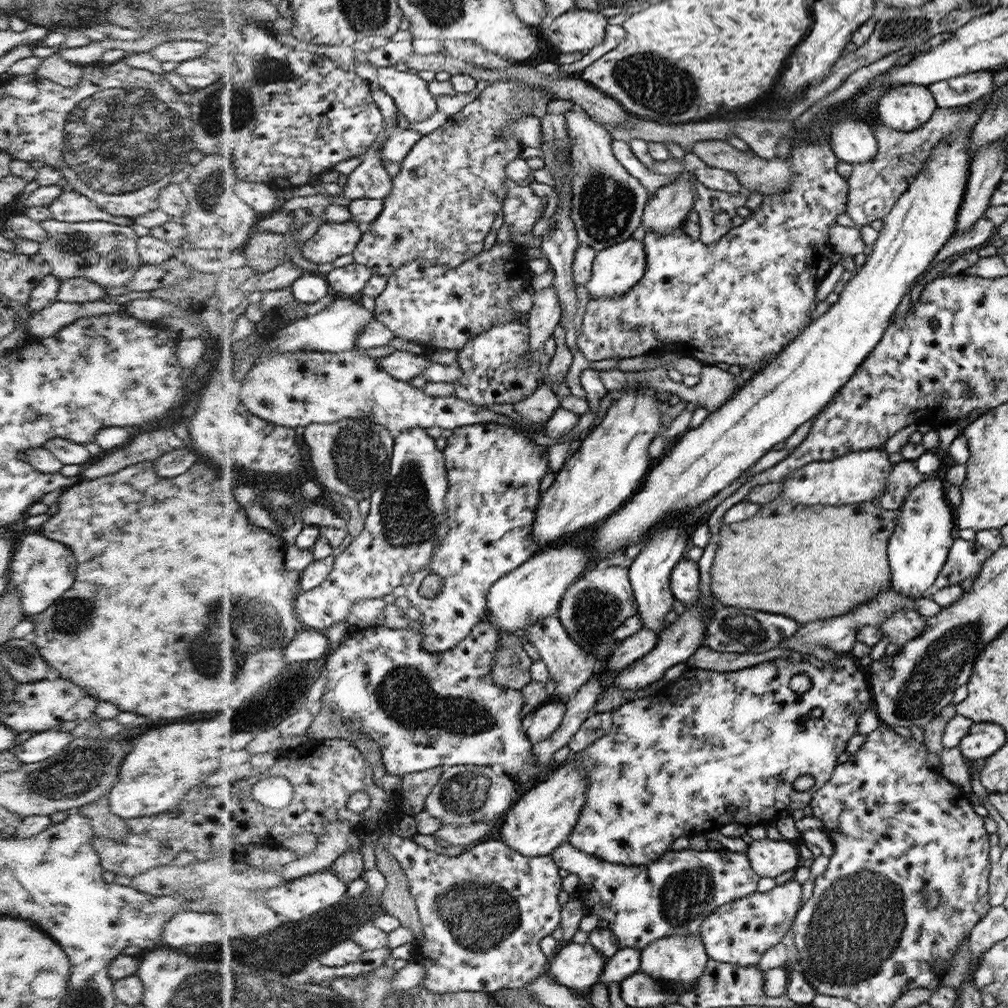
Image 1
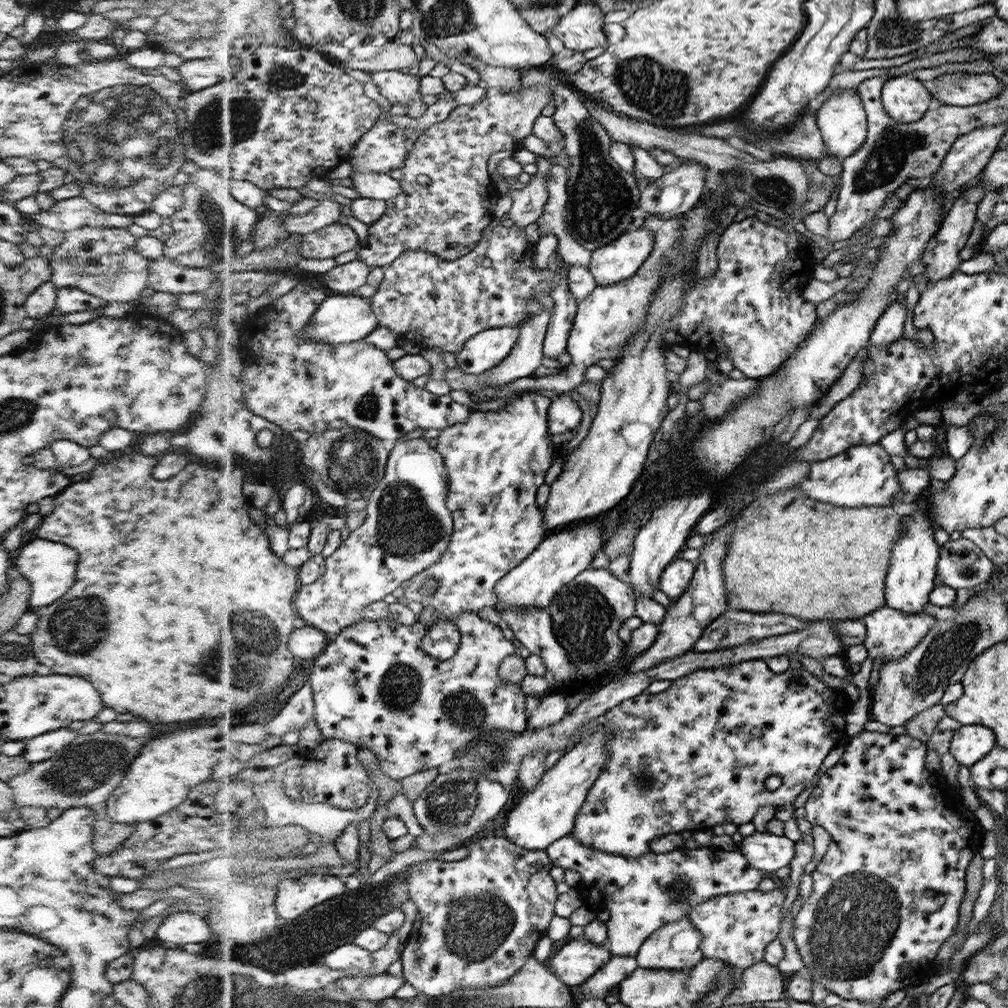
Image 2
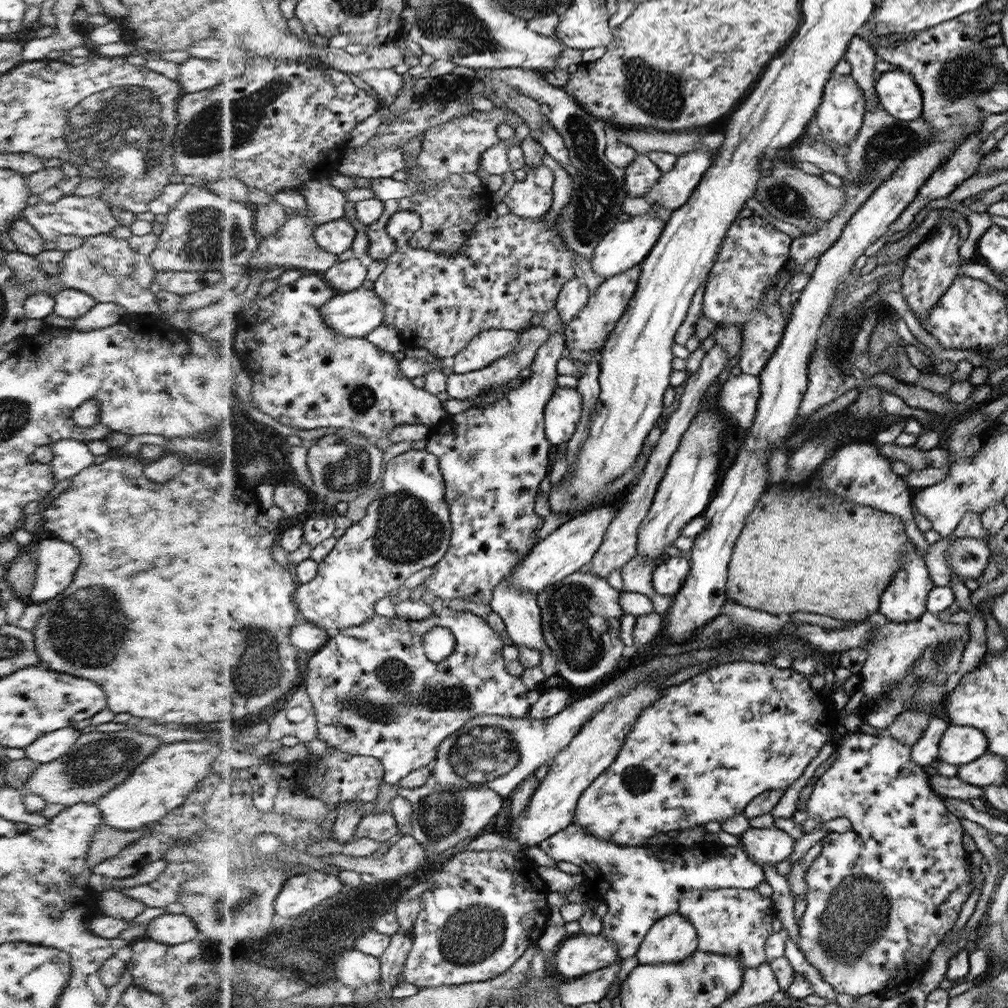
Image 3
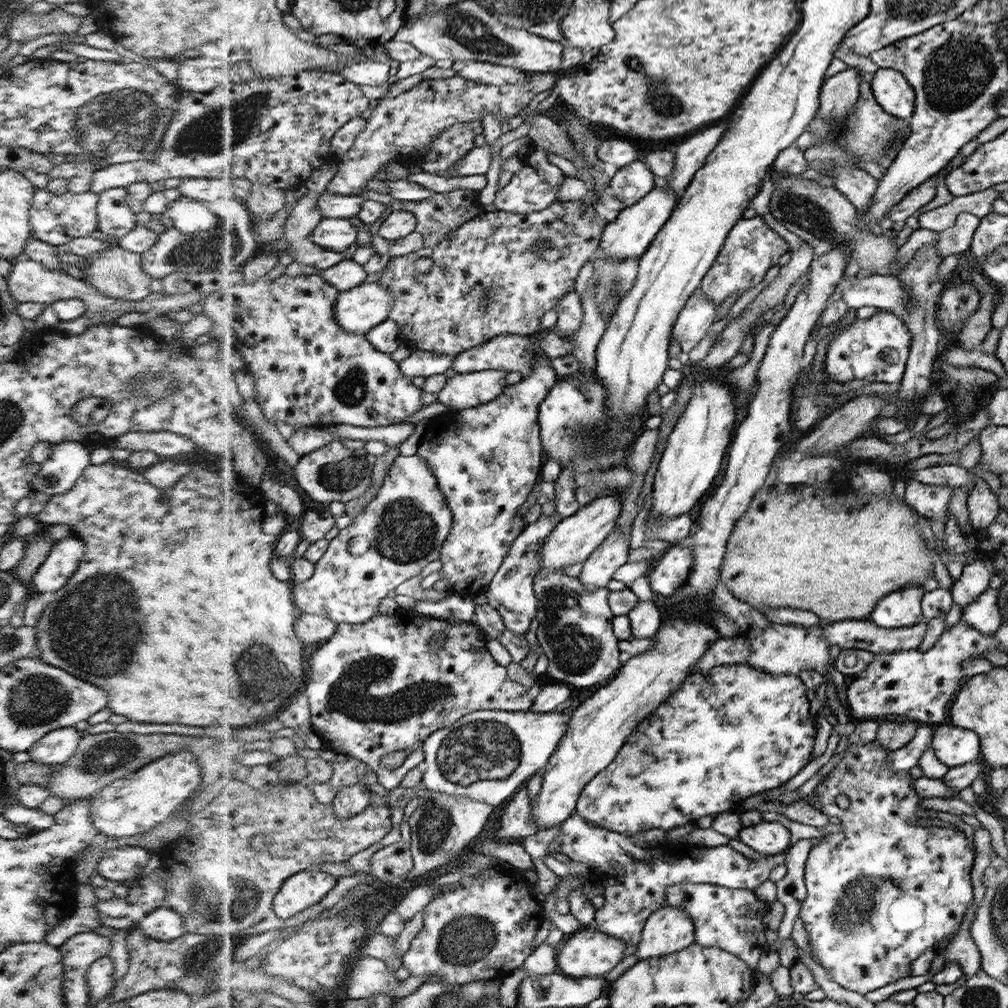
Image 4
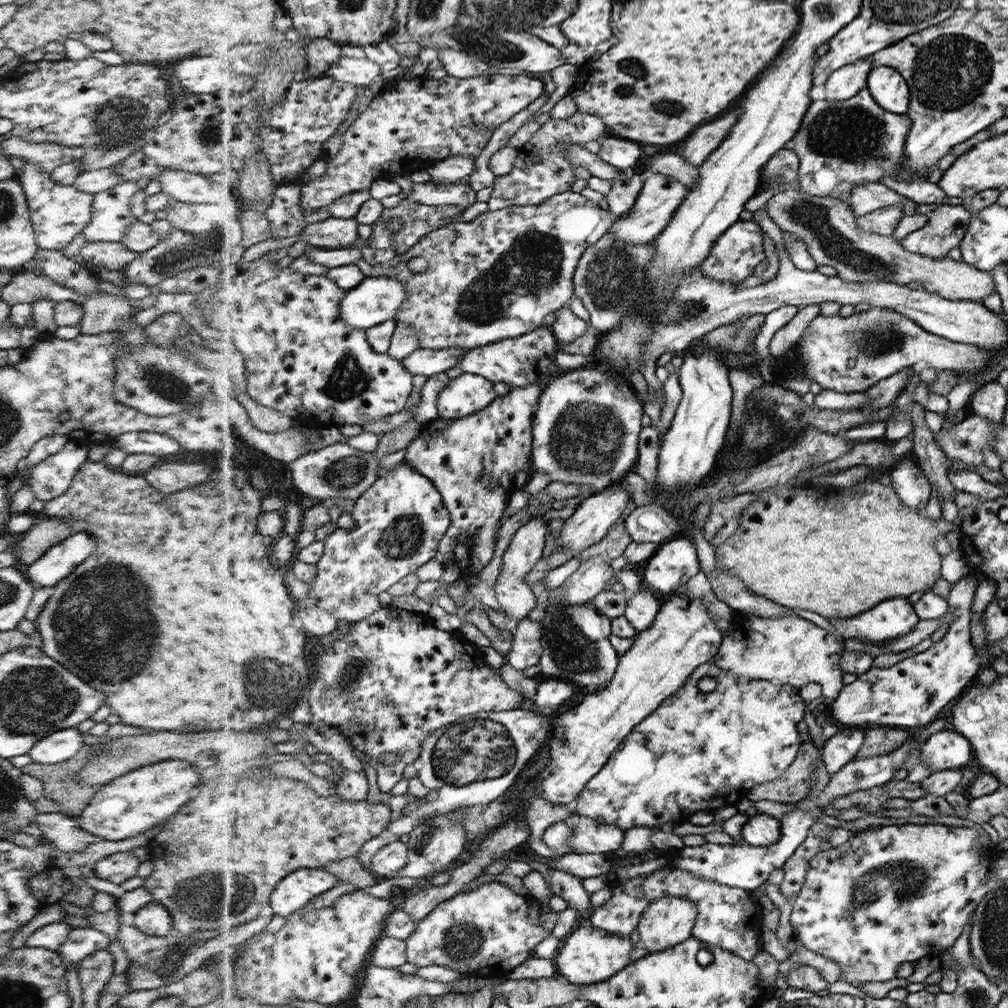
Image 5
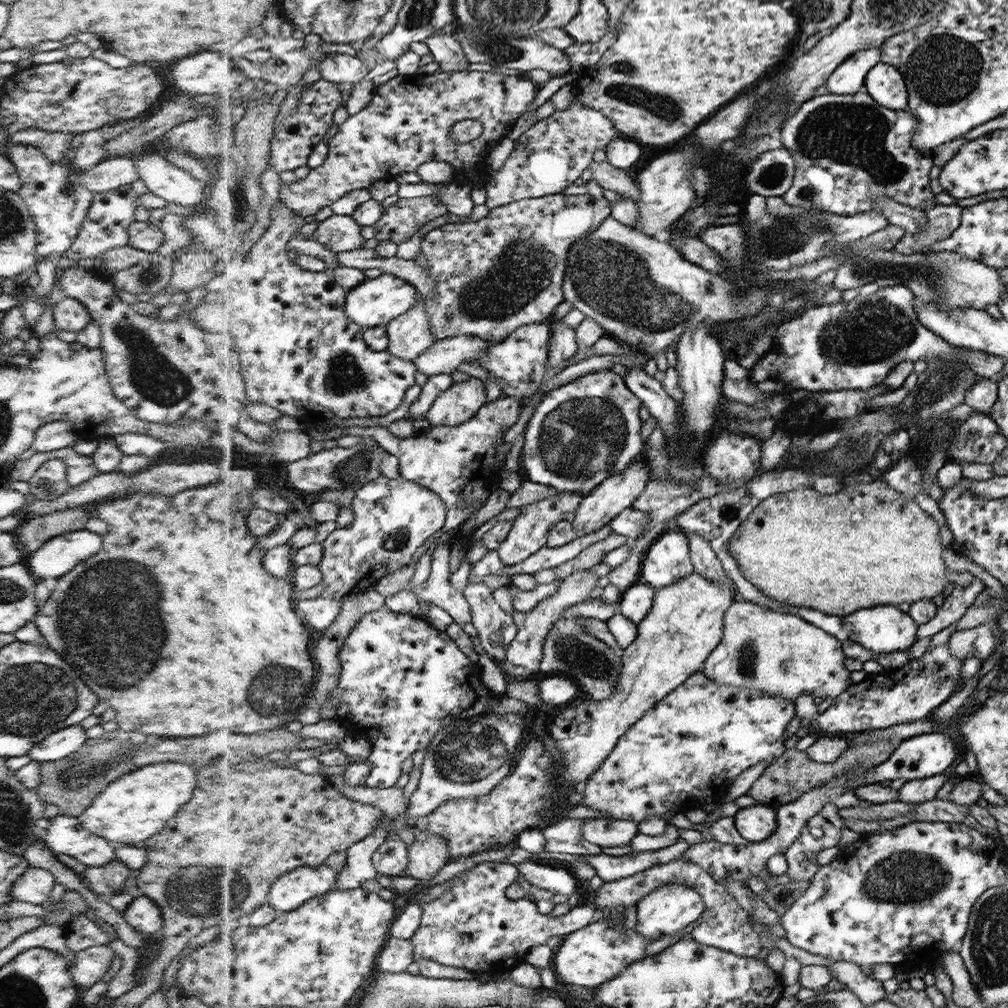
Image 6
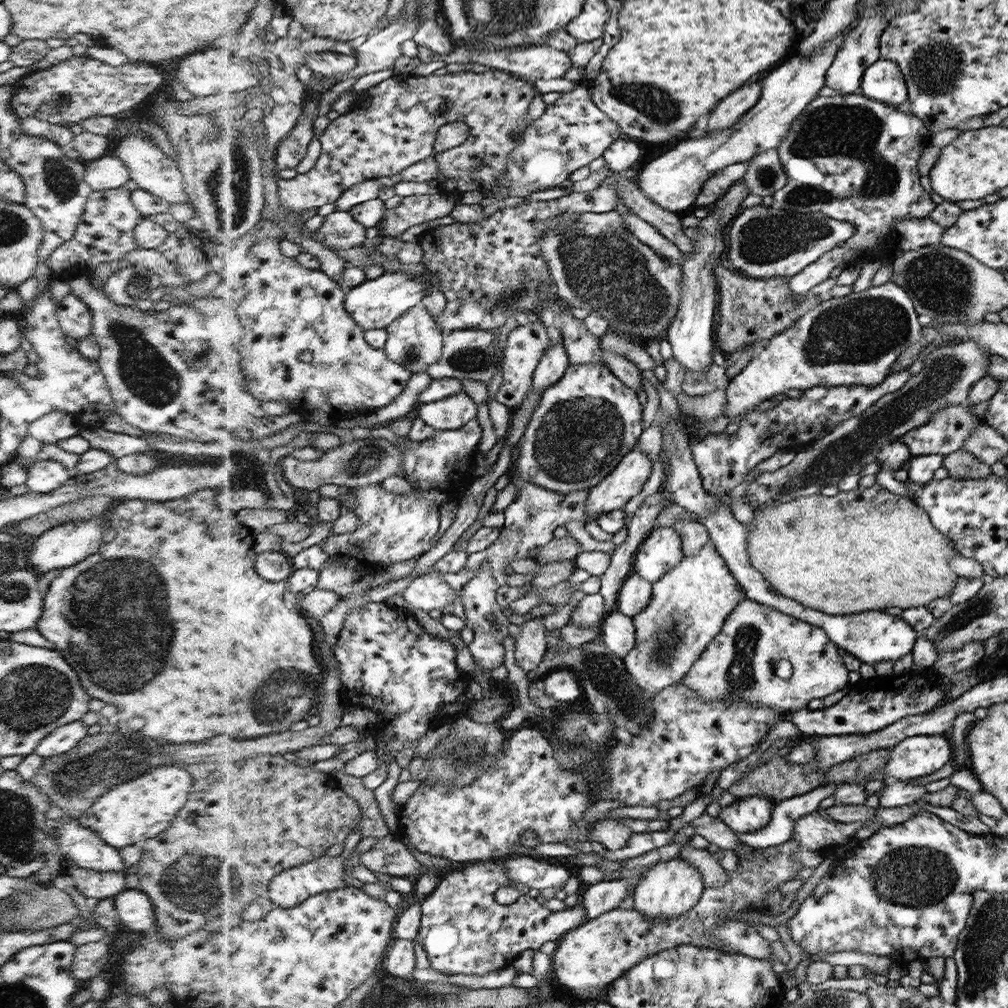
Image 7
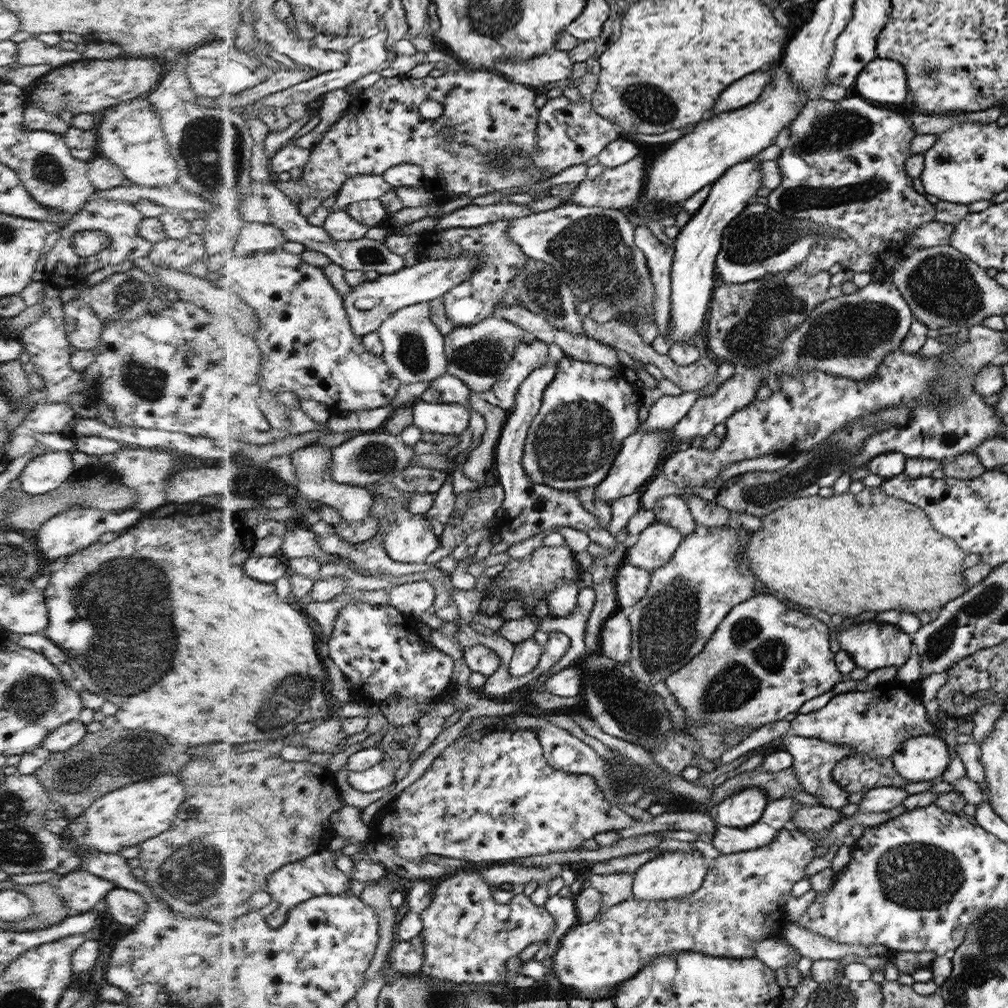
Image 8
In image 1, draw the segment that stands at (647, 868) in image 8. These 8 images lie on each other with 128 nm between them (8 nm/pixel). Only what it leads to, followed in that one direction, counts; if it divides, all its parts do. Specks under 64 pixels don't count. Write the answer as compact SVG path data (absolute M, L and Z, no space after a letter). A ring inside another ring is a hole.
M698 933L689 935L671 934L669 937L659 938L650 942L641 950L640 971L650 978L664 984L670 994L686 994L698 986L698 978L705 973L705 966L710 958L705 950L705 943Z

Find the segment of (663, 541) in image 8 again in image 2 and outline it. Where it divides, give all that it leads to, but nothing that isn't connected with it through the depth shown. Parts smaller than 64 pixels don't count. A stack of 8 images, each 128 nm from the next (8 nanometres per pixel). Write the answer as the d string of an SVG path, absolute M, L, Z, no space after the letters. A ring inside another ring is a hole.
M676 559L670 562L669 566L666 566L666 570L660 579L659 589L670 600L675 600L688 590L689 582L692 581L696 572L696 564Z

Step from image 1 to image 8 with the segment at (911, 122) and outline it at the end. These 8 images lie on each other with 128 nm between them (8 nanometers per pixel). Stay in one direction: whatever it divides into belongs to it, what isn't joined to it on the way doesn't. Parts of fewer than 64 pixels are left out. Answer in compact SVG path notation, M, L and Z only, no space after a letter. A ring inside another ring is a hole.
M874 58L858 74L854 90L859 97L874 104L902 104L909 95L908 76L901 63Z

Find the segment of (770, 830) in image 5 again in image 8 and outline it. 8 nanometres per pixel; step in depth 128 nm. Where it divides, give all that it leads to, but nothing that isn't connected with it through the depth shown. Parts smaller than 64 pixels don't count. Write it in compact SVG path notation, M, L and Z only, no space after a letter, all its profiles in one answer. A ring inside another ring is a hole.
M752 787L728 795L706 813L718 825L741 829L761 820L765 812L766 793L761 788Z

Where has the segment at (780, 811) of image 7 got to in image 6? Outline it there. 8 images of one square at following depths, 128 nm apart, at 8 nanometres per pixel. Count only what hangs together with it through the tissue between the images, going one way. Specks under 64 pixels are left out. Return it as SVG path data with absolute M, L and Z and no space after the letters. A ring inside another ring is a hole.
M924 733L918 736L907 738L900 742L896 750L874 770L864 774L861 784L874 785L886 780L915 780L934 777L940 775L942 770L946 770L956 758L960 756L960 750L954 746L954 742L944 736L943 733Z

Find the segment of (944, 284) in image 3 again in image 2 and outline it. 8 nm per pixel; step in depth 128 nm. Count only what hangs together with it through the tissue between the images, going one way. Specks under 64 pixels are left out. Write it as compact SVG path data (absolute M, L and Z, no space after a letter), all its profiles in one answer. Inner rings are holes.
M978 176L971 182L968 182L961 190L959 197L953 202L951 209L943 216L941 228L935 234L934 241L930 241L926 245L925 252L922 253L921 260L926 264L922 274L927 278L927 282L924 282L921 285L922 287L928 285L928 283L940 282L941 280L950 278L959 270L959 266L962 263L959 254L971 235L974 222L977 219L976 209L987 188L981 186L981 180L979 180Z

